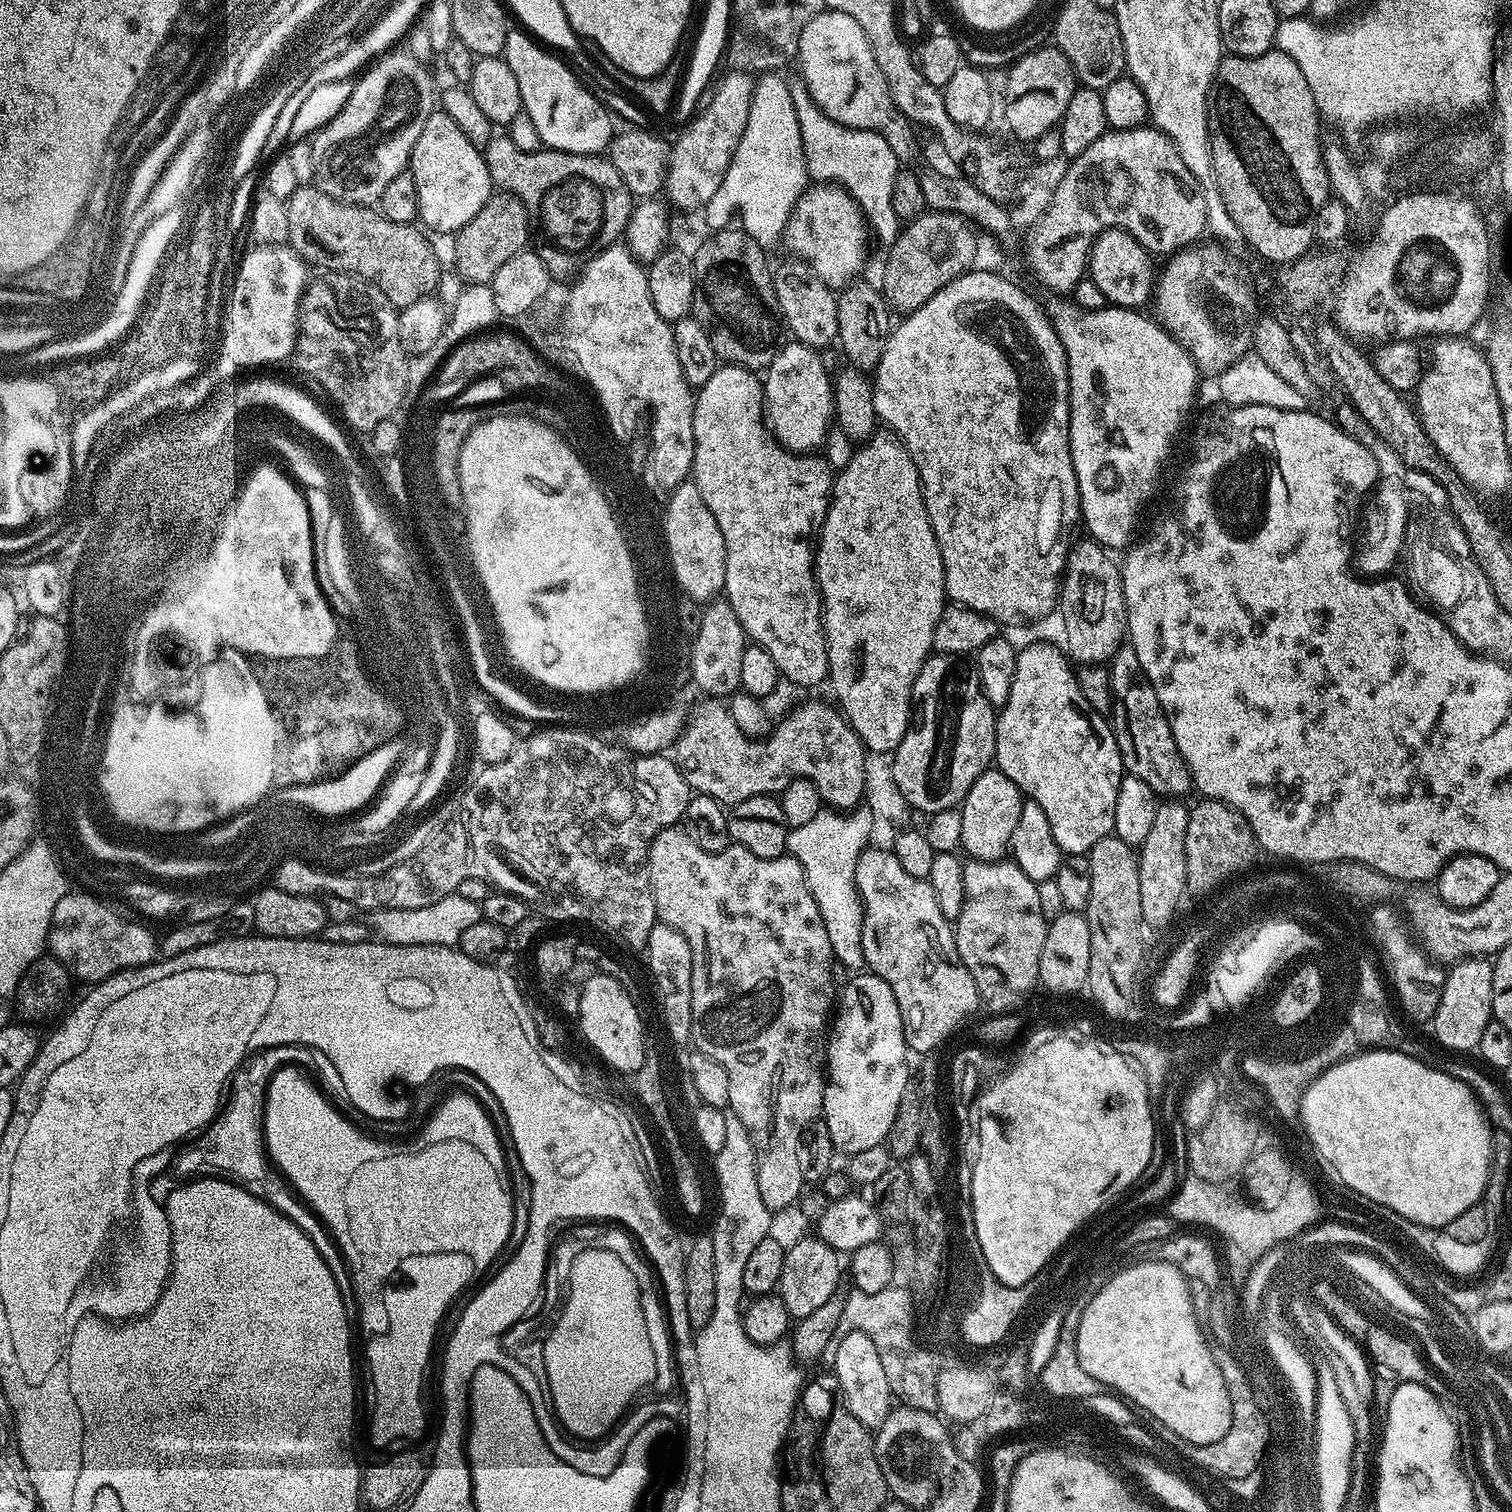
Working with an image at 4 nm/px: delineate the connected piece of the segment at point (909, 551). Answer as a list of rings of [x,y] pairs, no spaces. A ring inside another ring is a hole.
[[[887,426],[877,427],[872,437],[863,441],[860,448],[844,464],[844,469],[835,473],[832,482],[832,499],[828,501],[828,513],[824,523],[819,525],[820,544],[814,548],[814,571],[816,581],[822,595],[822,611],[824,613],[824,637],[828,643],[828,680],[832,684],[832,692],[836,695],[835,703],[848,725],[855,730],[869,753],[885,752],[891,754],[902,742],[909,723],[912,719],[912,687],[918,678],[918,670],[922,670],[924,661],[932,652],[934,630],[938,626],[938,618],[946,607],[946,593],[944,590],[944,567],[942,554],[938,550],[938,538],[930,526],[930,518],[926,514],[924,492],[920,489],[920,475],[914,466],[914,458],[900,441],[900,437]]]

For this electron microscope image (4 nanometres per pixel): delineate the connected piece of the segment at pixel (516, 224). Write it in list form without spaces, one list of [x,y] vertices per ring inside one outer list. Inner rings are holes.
[[[494,194],[462,226],[460,231],[455,233],[456,240],[456,272],[469,284],[491,285],[498,266],[504,265],[514,254],[525,251],[530,244],[530,221],[528,211],[524,204],[513,196],[507,194]]]

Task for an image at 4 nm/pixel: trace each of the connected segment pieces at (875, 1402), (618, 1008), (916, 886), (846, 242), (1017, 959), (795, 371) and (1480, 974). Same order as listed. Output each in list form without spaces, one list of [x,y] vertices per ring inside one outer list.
[[[851,1332],[839,1337],[835,1341],[834,1352],[835,1348],[836,1369],[834,1369],[834,1375],[836,1381],[840,1383],[840,1395],[844,1398],[844,1404],[850,1410],[850,1414],[854,1414],[854,1418],[858,1418],[858,1422],[862,1422],[862,1426],[866,1426],[869,1430],[880,1428],[882,1422],[886,1422],[886,1418],[892,1412],[894,1397],[890,1390],[890,1382],[886,1382],[886,1370],[882,1366],[882,1358],[878,1358],[878,1350],[874,1346],[874,1342],[870,1342],[870,1338],[866,1338],[866,1334]]]
[[[603,974],[589,975],[581,990],[578,1032],[581,1037],[590,1036],[592,1043],[604,1052],[613,1064],[620,1068],[636,1068],[641,1059],[640,1029],[636,1013],[628,1003],[630,994],[619,979]]]
[[[887,847],[865,848],[858,858],[856,867],[856,888],[860,891],[860,900],[864,903],[864,921],[862,922],[862,954],[867,971],[873,976],[882,978],[891,988],[896,988],[900,997],[904,1027],[904,1041],[909,1049],[916,1052],[932,1052],[943,1040],[952,1036],[952,1031],[971,1014],[981,1007],[979,993],[973,992],[972,980],[960,967],[956,951],[952,946],[948,928],[940,920],[942,910],[934,899],[934,890],[927,880],[914,878],[902,870],[898,858]]]
[[[816,182],[805,188],[798,198],[788,225],[784,227],[782,244],[792,251],[791,255],[795,259],[804,261],[822,283],[833,290],[840,290],[851,285],[859,277],[856,275],[863,270],[864,259],[868,256],[868,236],[870,240],[870,228],[866,223],[864,211],[856,203],[852,193],[831,182]]]
[[[1011,859],[995,860],[994,862],[986,862],[985,860],[972,860],[964,865],[964,877],[966,878],[966,898],[962,902],[962,913],[960,922],[960,951],[962,951],[964,960],[972,973],[975,973],[976,980],[980,980],[980,984],[1008,984],[1008,988],[1030,988],[1029,985],[1033,978],[1040,978],[1040,955],[1042,954],[1042,942],[1046,942],[1046,930],[1048,929],[1048,921],[1042,914],[1042,905],[1038,903],[1038,890],[1036,883],[1030,878],[1026,878],[1026,874],[1022,874],[1022,870],[1018,870],[1018,866],[1013,864]]]
[[[788,342],[772,359],[763,377],[766,420],[773,435],[784,448],[797,454],[816,450],[828,436],[828,423],[834,420],[832,407],[833,377],[824,369],[819,351],[799,342]]]
[[[1469,958],[1459,961],[1447,969],[1444,989],[1438,1002],[1438,1010],[1432,1015],[1430,1028],[1436,1031],[1436,1040],[1444,1048],[1453,1048],[1453,1053],[1472,1052],[1482,1038],[1482,1030],[1492,1015],[1494,998],[1493,961],[1488,958]]]

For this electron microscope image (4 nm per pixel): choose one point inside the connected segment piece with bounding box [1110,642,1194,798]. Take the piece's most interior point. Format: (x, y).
(1146, 744)

